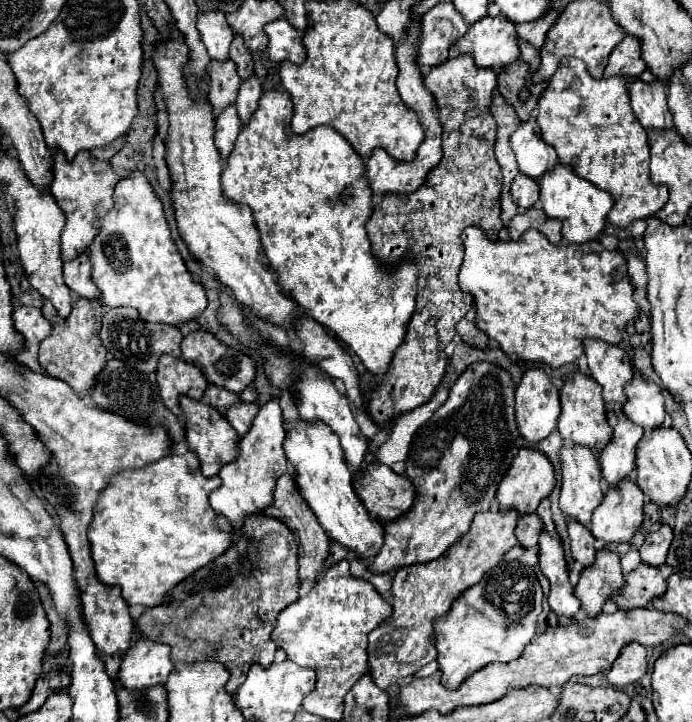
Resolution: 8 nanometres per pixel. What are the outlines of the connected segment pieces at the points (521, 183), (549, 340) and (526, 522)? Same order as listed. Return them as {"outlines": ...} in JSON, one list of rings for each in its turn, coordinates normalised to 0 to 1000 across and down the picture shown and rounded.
{"outlines":[[[[750,240],[738,256],[738,270],[753,289],[764,289],[779,278],[779,253]]],[[[675,314],[666,331],[672,339],[672,361],[663,375],[663,398],[684,411],[684,425],[689,431],[686,453],[718,472],[724,486],[753,500],[788,503],[793,508],[828,503],[842,492],[842,470],[871,470],[895,478],[903,464],[903,450],[923,436],[923,425],[915,417],[915,395],[906,384],[903,356],[895,345],[877,348],[866,334],[845,339],[799,339],[773,317],[759,320],[750,334],[710,334],[698,317]]],[[[773,711],[753,713],[750,722],[747,722],[747,730],[744,730],[744,741],[747,741],[750,755],[759,758],[759,760],[773,758],[782,733],[785,733],[785,722]]]]}

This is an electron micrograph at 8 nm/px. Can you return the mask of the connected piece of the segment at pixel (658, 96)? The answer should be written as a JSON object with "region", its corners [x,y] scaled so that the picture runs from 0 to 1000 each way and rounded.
{"region":[[[915,112],[909,118],[909,129],[912,129],[912,148],[932,179],[949,179],[949,181],[975,179],[973,159],[964,148],[964,132],[958,115]]]}

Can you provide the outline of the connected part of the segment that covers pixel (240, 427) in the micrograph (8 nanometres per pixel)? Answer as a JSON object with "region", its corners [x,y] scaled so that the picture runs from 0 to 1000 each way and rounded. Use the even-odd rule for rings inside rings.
{"region":[[[342,558],[342,561],[328,566],[325,578],[334,586],[334,591],[351,605],[351,602],[360,600],[363,586],[366,586],[371,569],[374,569],[374,564],[368,558]]]}

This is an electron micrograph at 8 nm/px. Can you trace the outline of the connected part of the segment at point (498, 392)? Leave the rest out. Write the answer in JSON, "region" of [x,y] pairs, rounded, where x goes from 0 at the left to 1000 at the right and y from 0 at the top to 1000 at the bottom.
{"region":[[[684,503],[684,506],[658,528],[658,533],[649,539],[646,555],[629,569],[629,575],[623,578],[623,583],[617,583],[614,589],[605,591],[605,597],[600,600],[600,605],[597,605],[597,611],[594,611],[591,636],[588,636],[588,661],[591,661],[591,666],[594,666],[597,675],[600,675],[600,697],[597,697],[597,702],[594,702],[588,711],[582,711],[582,713],[574,716],[571,722],[553,727],[553,758],[548,760],[545,771],[542,771],[539,780],[533,783],[533,791],[536,791],[536,794],[562,794],[562,791],[579,788],[579,785],[585,785],[585,783],[617,780],[617,777],[626,777],[626,774],[637,771],[655,752],[660,752],[660,747],[663,747],[669,738],[678,735],[686,711],[692,711],[692,708],[707,708],[710,694],[715,691],[718,672],[721,672],[724,663],[730,661],[730,652],[736,650],[736,644],[738,644],[738,639],[741,639],[741,630],[747,627],[744,608],[750,605],[750,597],[747,597],[747,586],[744,586],[744,564],[741,564],[741,558],[744,558],[744,533],[738,530],[738,519],[736,519],[736,514],[724,514],[724,508],[718,508],[718,506],[712,506],[712,503]]]}

